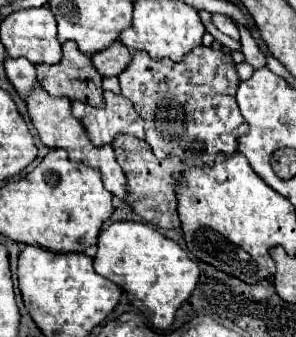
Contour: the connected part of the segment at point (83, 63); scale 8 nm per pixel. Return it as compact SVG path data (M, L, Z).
M74 41L64 43L64 57L56 65L36 65L38 71L38 81L42 89L46 89L48 95L52 97L68 97L70 101L84 101L92 107L104 107L104 97L102 97L102 77L96 73L96 67L92 65L92 59L76 47Z

